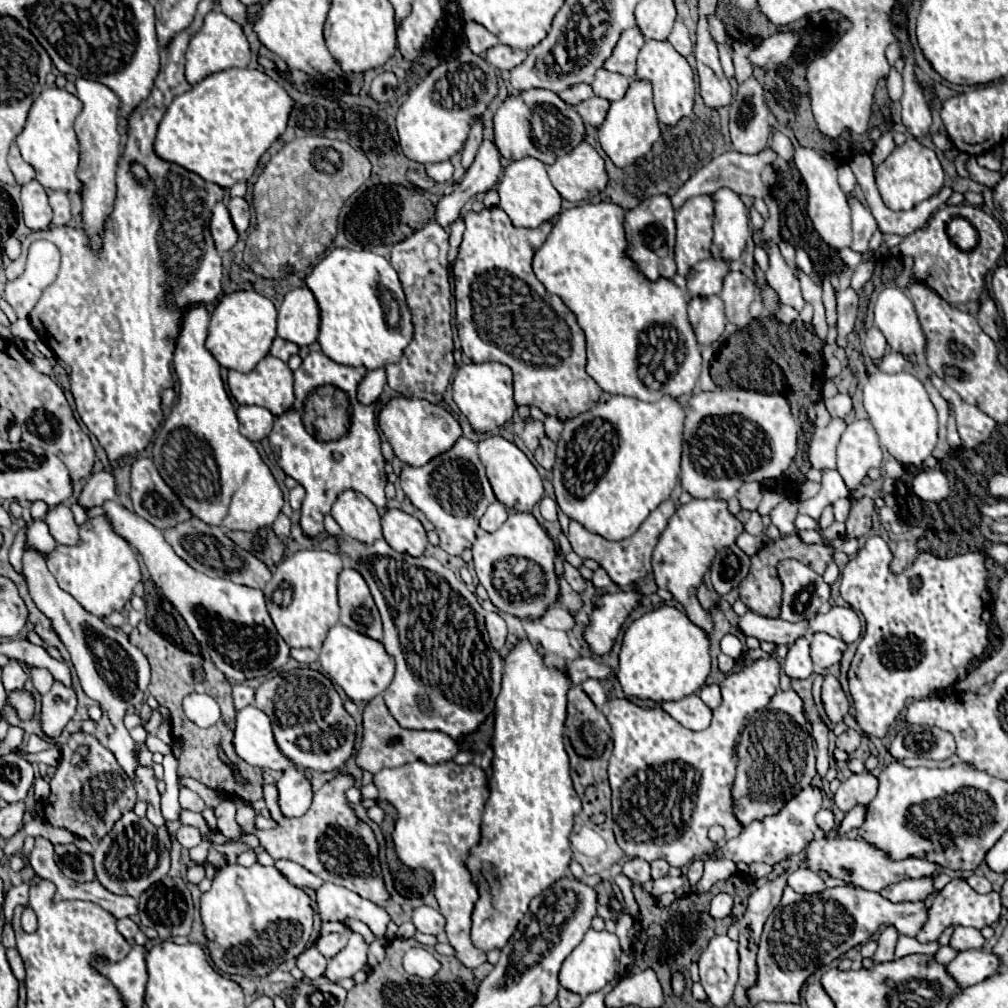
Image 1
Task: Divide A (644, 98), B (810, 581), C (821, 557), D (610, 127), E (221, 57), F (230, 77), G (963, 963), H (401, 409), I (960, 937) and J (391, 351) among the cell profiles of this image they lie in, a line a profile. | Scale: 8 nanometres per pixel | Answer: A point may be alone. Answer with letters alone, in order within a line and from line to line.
A D
B
C
E
F
G
H
I
J

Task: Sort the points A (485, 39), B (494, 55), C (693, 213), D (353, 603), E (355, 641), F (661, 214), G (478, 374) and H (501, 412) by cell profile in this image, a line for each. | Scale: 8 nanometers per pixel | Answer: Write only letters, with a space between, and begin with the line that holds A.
A
B
C
D
E
F
G H

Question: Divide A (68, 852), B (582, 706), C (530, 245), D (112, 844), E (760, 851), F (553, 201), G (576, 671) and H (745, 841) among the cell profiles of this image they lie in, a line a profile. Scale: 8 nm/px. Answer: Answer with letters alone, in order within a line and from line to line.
A
B
C
D
E H
F
G

